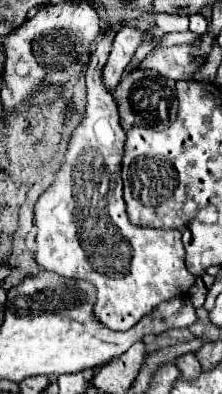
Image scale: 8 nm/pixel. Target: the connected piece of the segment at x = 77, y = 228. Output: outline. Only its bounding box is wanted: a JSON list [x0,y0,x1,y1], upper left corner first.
[34,34,196,330]

